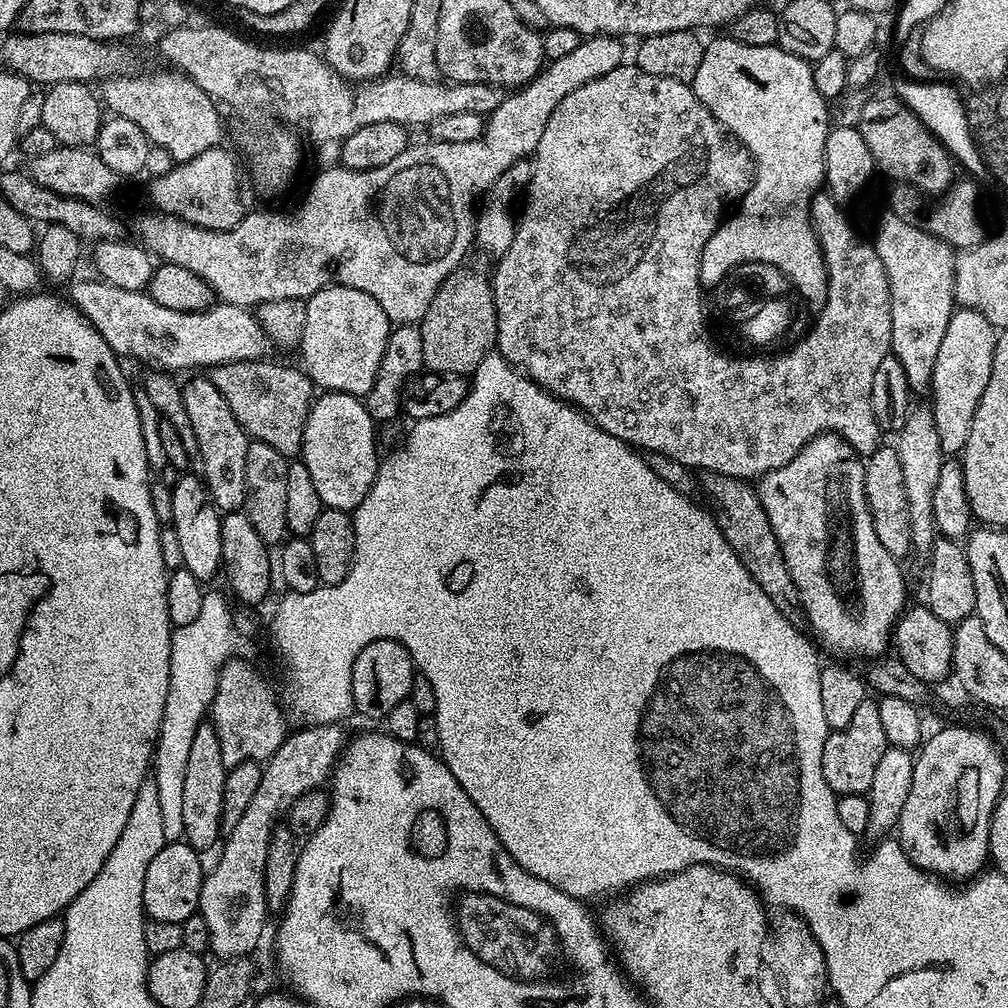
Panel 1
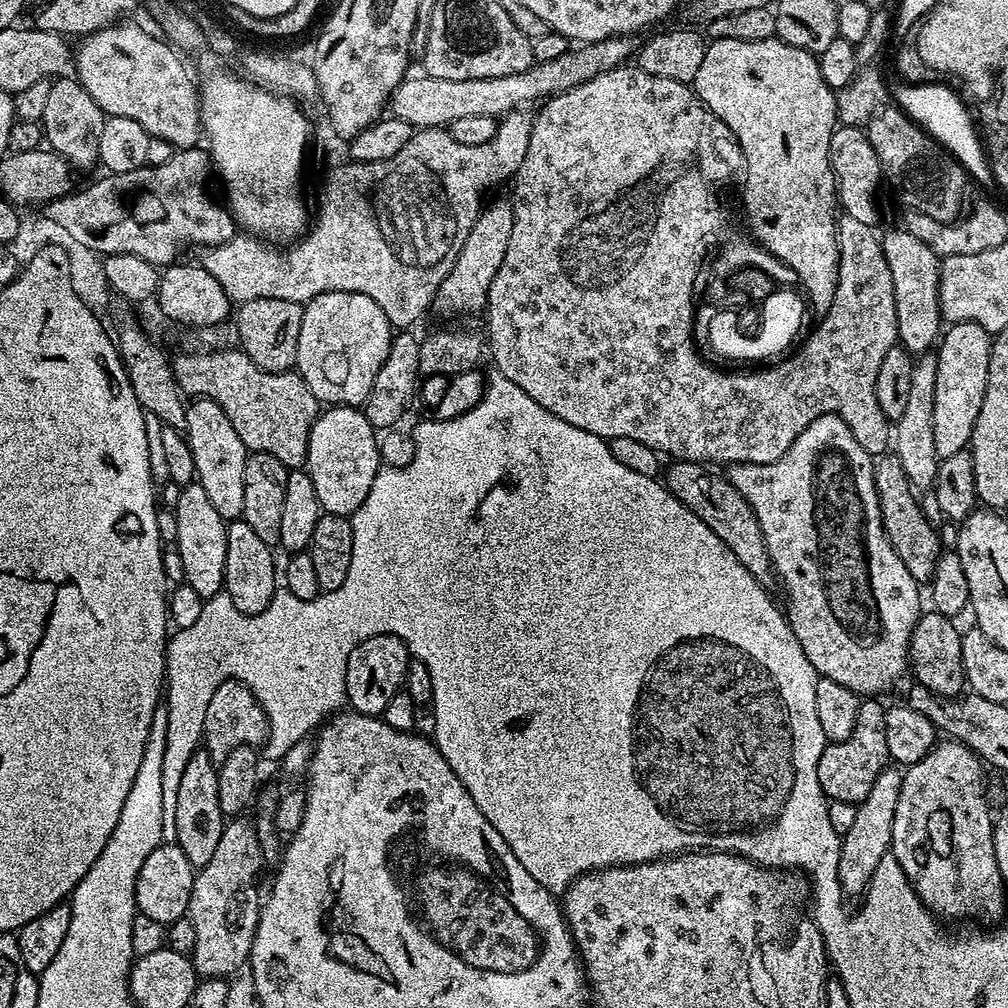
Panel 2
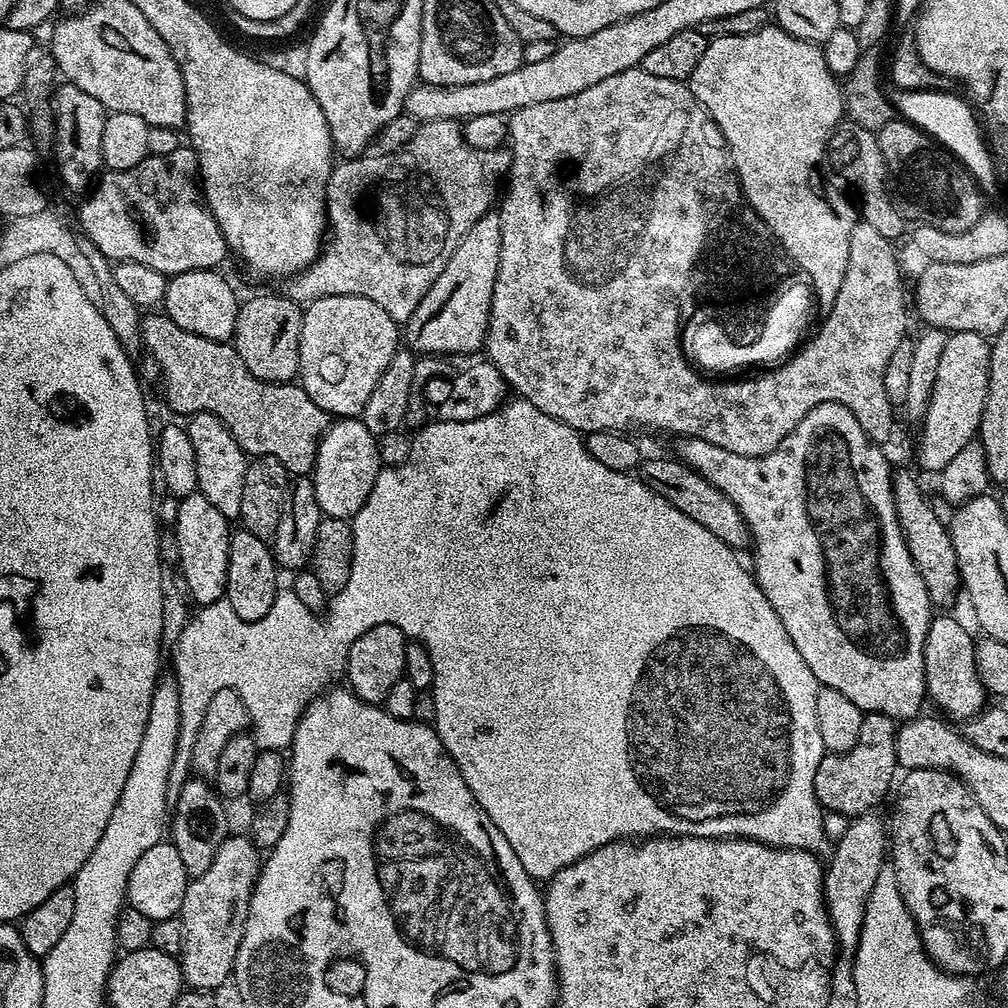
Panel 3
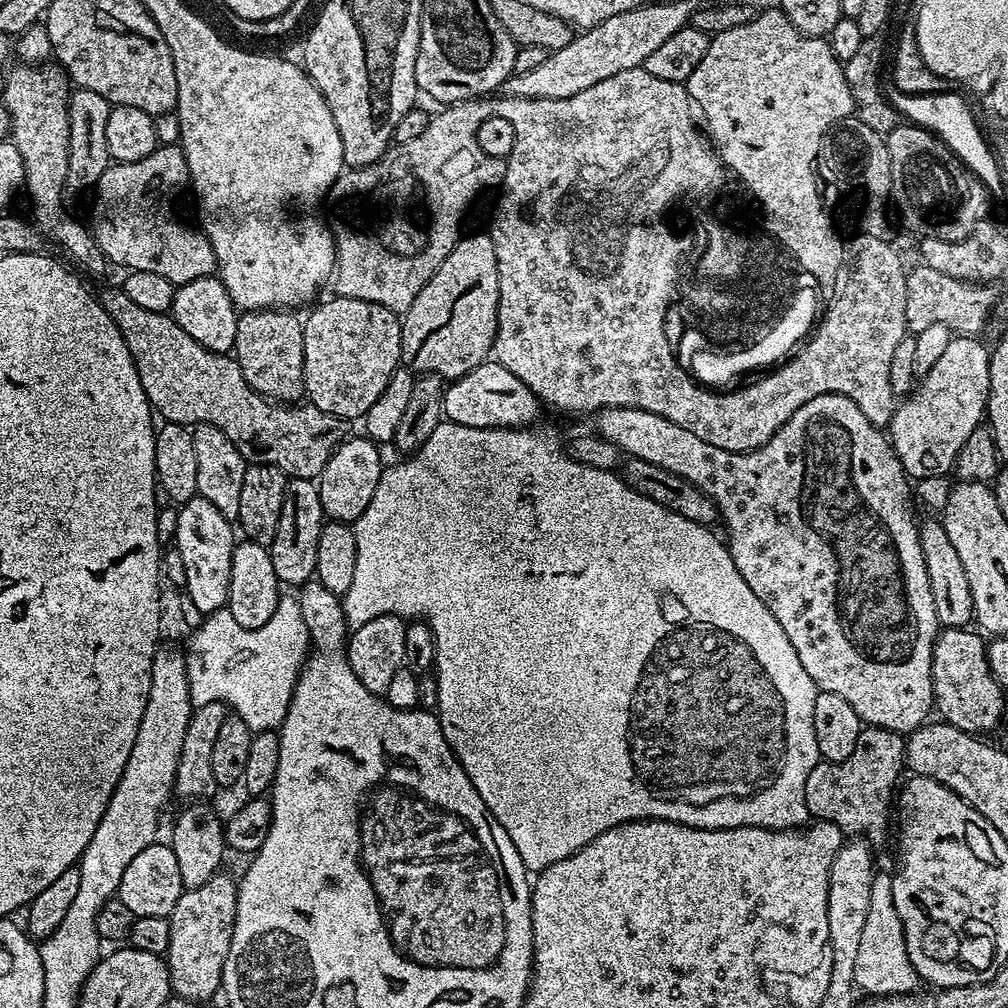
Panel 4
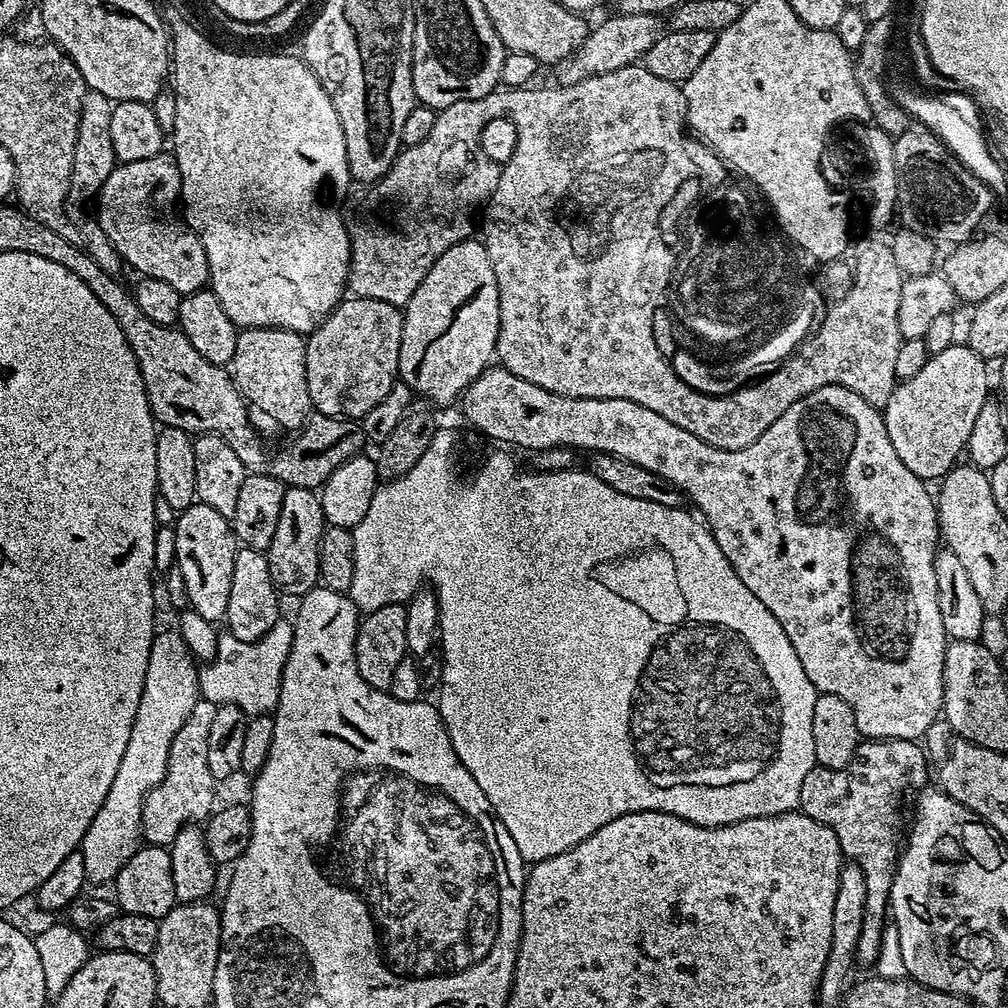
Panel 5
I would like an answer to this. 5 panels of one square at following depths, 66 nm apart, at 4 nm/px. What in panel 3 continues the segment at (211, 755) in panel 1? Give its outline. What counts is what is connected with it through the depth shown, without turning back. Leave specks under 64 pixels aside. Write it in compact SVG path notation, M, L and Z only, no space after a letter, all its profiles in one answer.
M189 778L178 794L178 802L170 812L170 842L182 857L182 866L186 866L189 877L201 876L210 870L218 846L230 834L228 812L225 801L207 779Z

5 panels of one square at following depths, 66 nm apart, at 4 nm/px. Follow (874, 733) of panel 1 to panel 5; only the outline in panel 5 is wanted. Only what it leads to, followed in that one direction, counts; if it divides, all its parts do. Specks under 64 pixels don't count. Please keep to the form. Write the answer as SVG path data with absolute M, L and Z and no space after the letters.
M865 739L857 746L854 758L850 758L846 766L817 766L806 774L802 782L799 811L814 818L814 822L834 830L841 852L851 863L858 865L860 876L864 879L864 917L856 935L857 965L875 965L884 941L886 917L890 912L888 899L898 853L902 848L900 803L911 788L923 789L928 780L928 760L920 746L914 740Z

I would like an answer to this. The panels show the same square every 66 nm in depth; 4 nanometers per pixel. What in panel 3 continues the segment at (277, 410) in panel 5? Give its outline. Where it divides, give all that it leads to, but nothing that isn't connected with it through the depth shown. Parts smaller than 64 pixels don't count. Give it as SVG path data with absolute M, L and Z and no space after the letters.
M286 294L252 296L241 303L232 340L242 362L246 362L246 370L254 374L254 378L275 384L287 384L297 379L303 317L301 305Z

